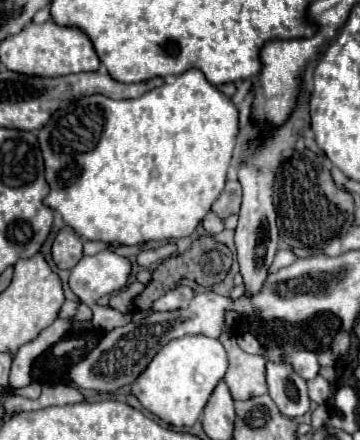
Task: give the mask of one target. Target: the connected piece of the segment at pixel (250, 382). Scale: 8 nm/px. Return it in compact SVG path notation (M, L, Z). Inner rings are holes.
M223 333L219 337L229 355L229 369L225 375L225 383L233 395L233 399L251 399L255 395L267 393L265 383L265 357L245 353L233 335Z

